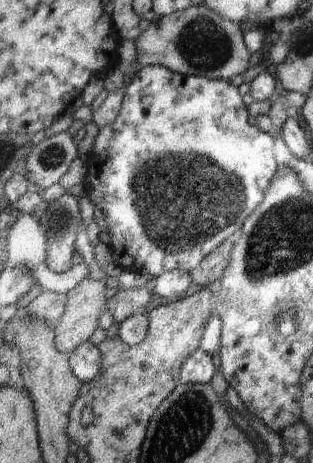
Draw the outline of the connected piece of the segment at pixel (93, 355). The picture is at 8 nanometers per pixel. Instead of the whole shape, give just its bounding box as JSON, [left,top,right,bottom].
[70,342,103,382]

